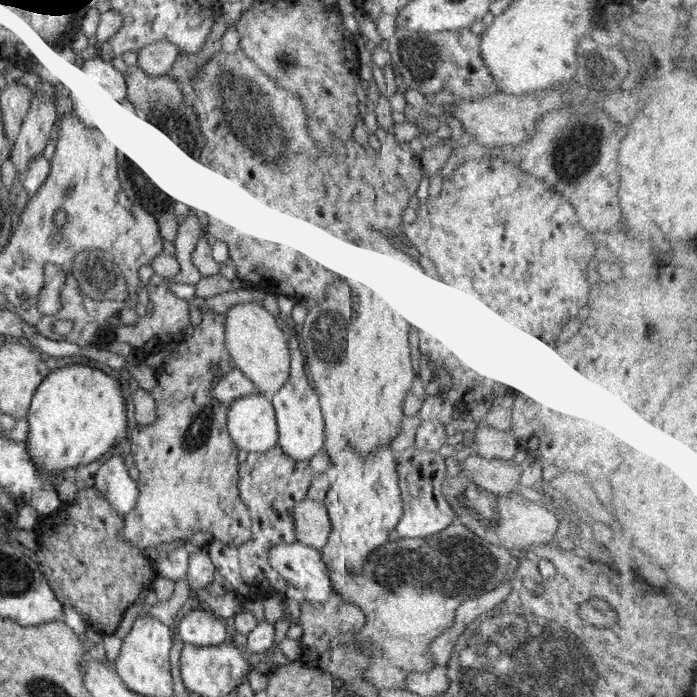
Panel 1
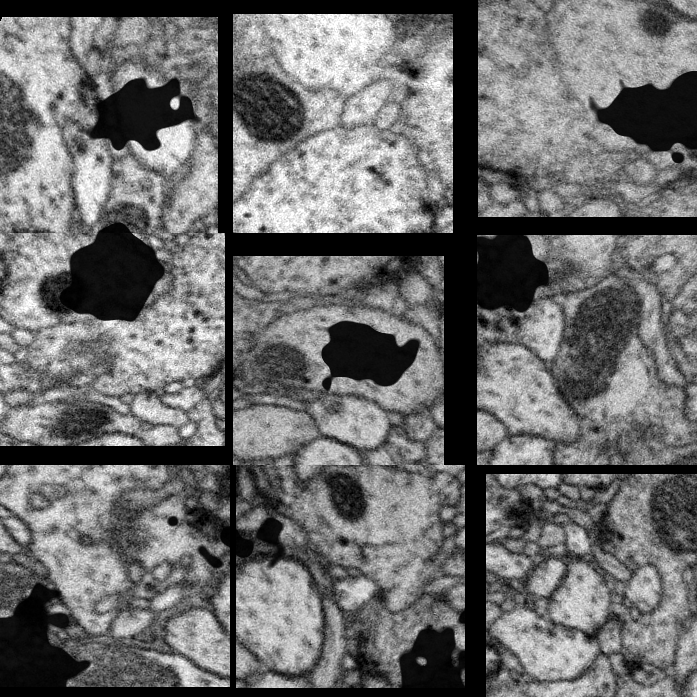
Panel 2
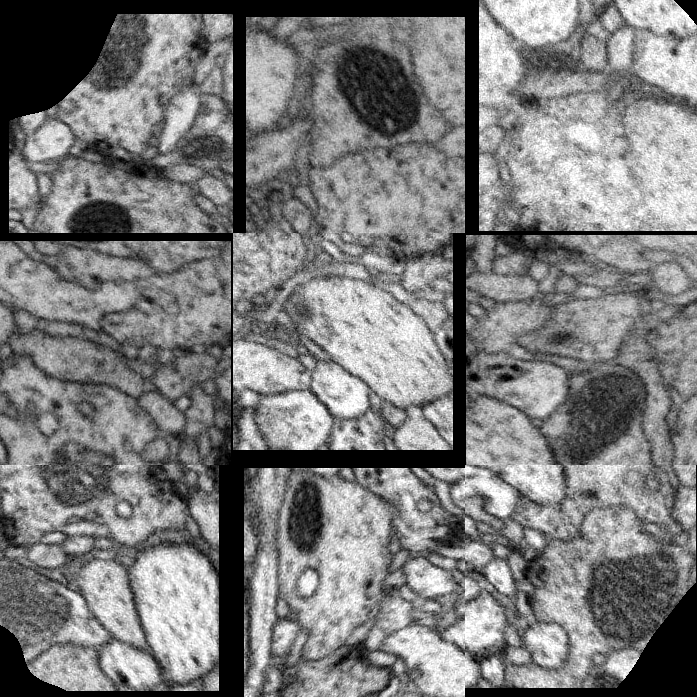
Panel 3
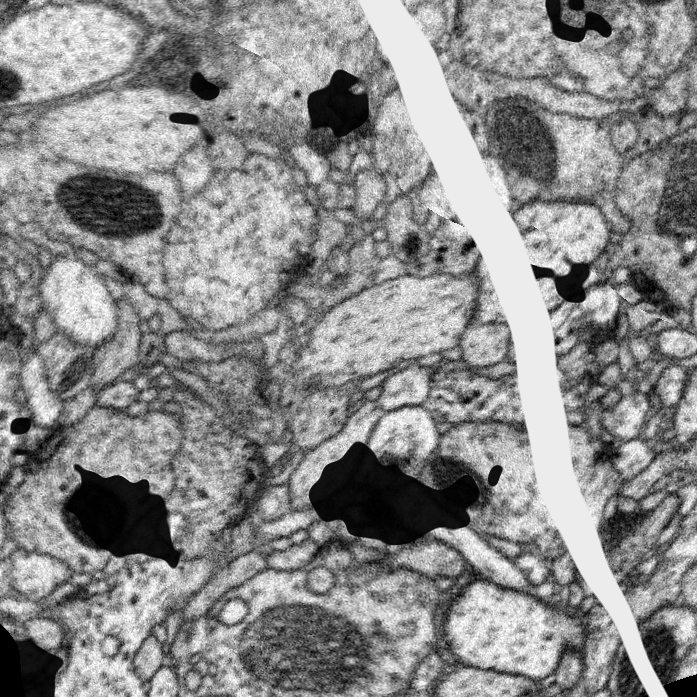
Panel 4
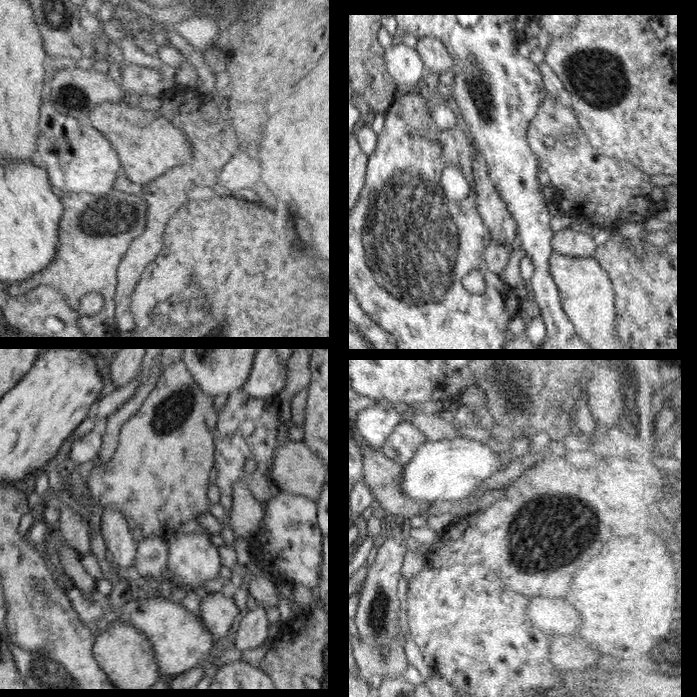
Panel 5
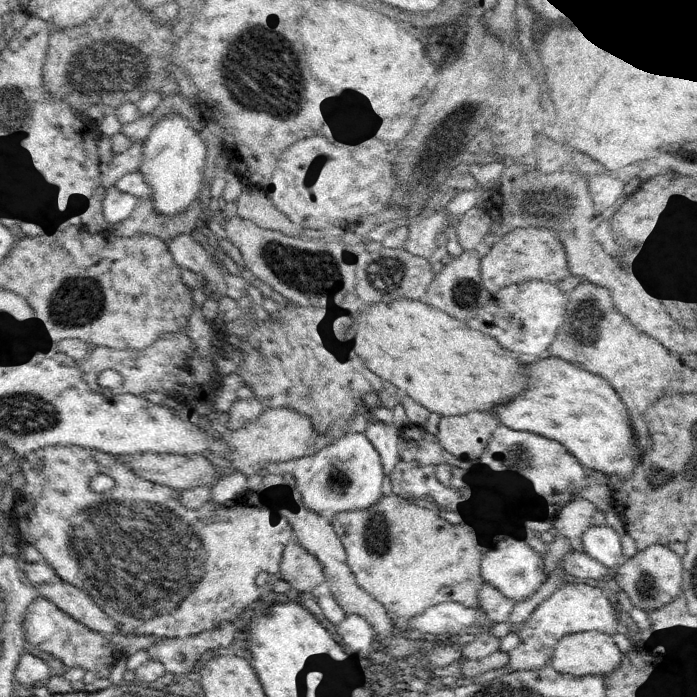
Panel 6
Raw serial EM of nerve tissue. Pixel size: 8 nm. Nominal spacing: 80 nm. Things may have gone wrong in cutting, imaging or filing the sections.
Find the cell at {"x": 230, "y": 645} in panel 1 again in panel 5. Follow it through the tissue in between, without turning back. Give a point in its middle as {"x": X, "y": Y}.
{"x": 182, "y": 643}

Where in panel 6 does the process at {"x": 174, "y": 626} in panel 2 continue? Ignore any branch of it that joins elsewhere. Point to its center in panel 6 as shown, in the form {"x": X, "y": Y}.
{"x": 230, "y": 685}

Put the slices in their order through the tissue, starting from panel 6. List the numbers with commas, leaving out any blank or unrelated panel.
6, 5, 4, 3, 2, 1

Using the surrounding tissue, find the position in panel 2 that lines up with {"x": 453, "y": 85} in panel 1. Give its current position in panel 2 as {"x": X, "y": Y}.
{"x": 161, "y": 198}

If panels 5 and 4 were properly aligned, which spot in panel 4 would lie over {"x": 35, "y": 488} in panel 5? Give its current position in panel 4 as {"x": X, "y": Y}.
{"x": 585, "y": 597}

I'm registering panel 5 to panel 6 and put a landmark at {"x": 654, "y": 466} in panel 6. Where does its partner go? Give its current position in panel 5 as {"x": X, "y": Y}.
{"x": 3, "y": 312}

